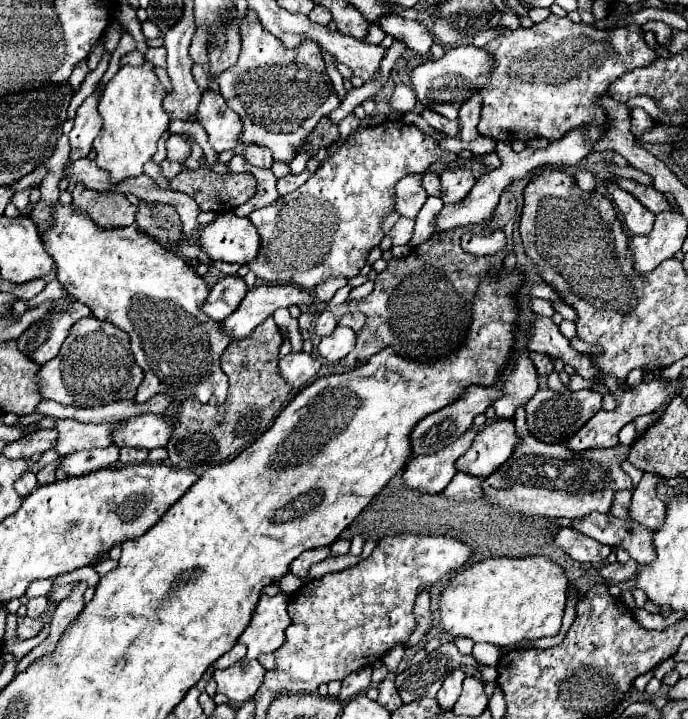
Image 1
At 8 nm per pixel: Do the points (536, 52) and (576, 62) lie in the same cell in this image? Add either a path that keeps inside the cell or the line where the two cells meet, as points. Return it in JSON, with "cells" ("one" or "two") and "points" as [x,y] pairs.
{"cells":"one","points":[[550,63]]}

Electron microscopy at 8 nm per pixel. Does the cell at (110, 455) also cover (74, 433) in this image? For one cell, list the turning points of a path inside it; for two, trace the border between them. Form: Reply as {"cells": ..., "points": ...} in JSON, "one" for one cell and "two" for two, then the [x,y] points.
{"cells":"two","points":[[63,457],[69,456],[70,454],[76,452],[81,452],[84,450],[93,450],[96,448],[102,449],[111,445]]}

